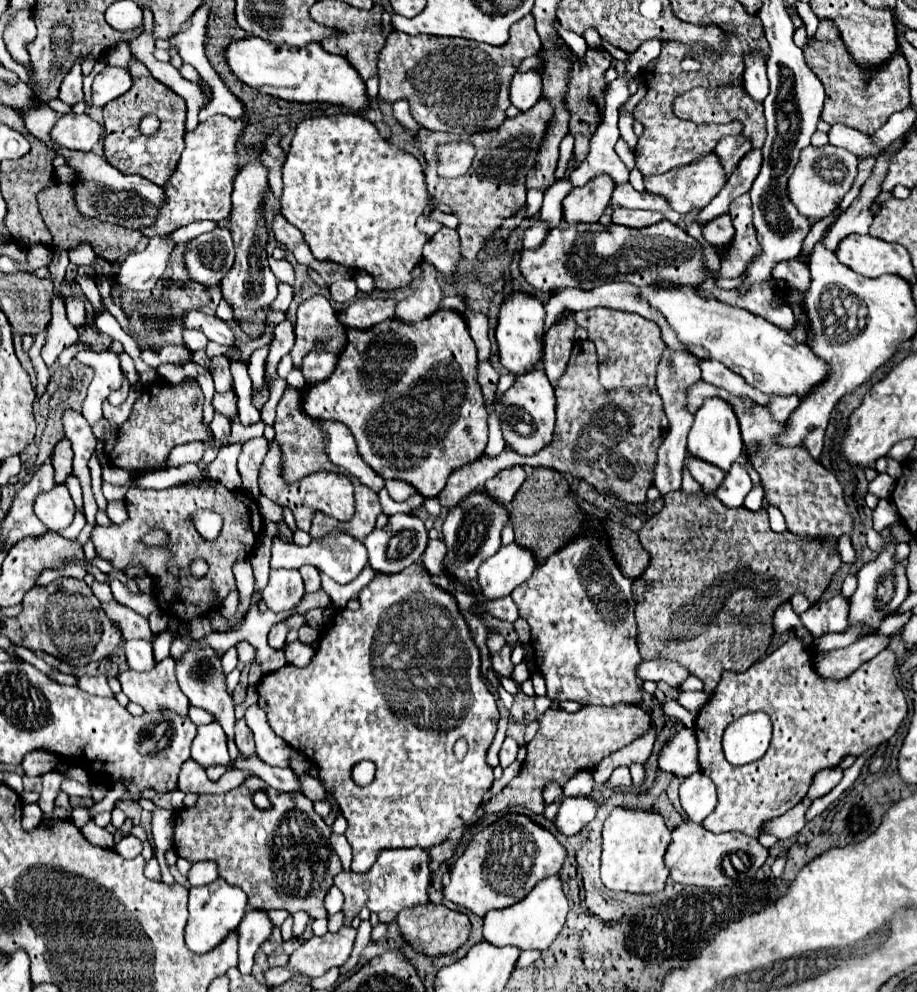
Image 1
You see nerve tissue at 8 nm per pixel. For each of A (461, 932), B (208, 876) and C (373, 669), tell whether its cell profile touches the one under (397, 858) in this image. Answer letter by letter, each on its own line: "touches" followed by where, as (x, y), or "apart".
A: touches (411, 907)
B: apart
C: touches (385, 849)

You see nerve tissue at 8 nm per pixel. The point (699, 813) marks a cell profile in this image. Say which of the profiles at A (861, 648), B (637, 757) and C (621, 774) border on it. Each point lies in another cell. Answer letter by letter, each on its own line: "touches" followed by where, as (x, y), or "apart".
A: apart
B: apart
C: apart

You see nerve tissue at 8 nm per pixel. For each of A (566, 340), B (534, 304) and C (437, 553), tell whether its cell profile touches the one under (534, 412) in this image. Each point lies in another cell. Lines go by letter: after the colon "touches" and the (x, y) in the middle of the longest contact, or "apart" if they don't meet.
A: touches (547, 377)
B: touches (525, 373)
C: apart

